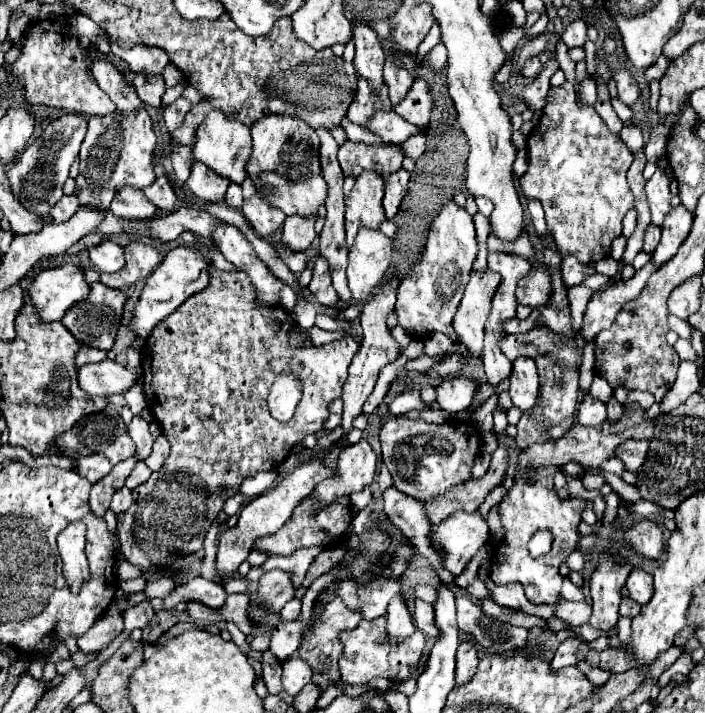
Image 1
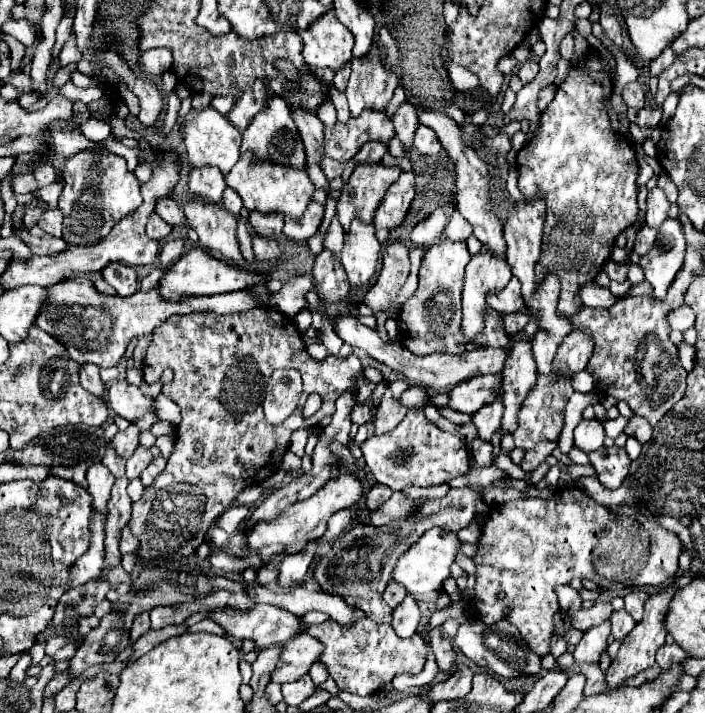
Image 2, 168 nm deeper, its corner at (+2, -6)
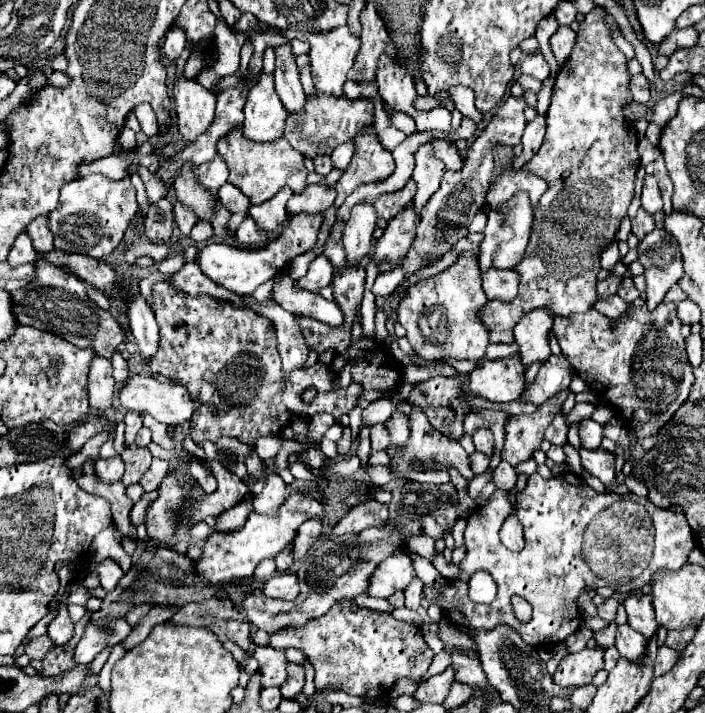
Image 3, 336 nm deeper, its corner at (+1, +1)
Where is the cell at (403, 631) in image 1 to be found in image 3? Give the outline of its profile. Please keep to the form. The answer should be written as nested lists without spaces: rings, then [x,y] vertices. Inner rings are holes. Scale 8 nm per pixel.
[[[415,576],[415,580],[411,580],[411,584],[403,590],[405,592],[405,606],[411,608],[411,610],[417,610],[419,608],[419,602],[421,602],[421,594],[423,594],[423,582]]]

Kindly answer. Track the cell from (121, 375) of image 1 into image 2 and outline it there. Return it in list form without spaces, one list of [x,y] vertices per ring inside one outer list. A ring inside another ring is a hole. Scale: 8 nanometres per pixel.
[[[114,379],[110,387],[106,387],[104,395],[110,397],[110,407],[114,413],[128,421],[136,421],[144,415],[144,411],[154,409],[154,401],[146,399],[140,389],[130,385],[126,379]]]

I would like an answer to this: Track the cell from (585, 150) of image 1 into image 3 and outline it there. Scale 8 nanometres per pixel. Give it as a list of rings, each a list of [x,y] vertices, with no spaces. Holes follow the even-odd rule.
[[[597,6],[585,16],[585,20],[579,24],[573,52],[567,58],[567,62],[561,66],[559,76],[555,78],[551,104],[545,116],[547,120],[545,140],[539,152],[525,164],[525,170],[543,178],[549,188],[541,196],[535,208],[535,220],[527,252],[523,254],[523,260],[513,268],[519,274],[519,294],[511,302],[491,300],[483,306],[483,312],[479,312],[479,320],[487,324],[491,344],[511,344],[515,340],[513,326],[521,320],[521,316],[525,316],[535,308],[549,306],[559,316],[569,316],[573,312],[587,312],[589,308],[593,308],[597,272],[601,270],[599,256],[603,248],[615,240],[619,222],[623,220],[623,216],[627,216],[627,208],[633,198],[635,172],[639,168],[637,132],[635,126],[631,126],[631,122],[627,122],[623,114],[627,102],[633,102],[633,96],[629,92],[627,58],[615,46],[605,18],[607,10],[601,6]]]

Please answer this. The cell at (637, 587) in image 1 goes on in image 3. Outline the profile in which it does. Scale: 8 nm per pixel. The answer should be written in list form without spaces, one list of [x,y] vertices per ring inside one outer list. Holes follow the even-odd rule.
[[[629,594],[623,602],[627,618],[629,618],[629,626],[643,634],[645,638],[651,638],[657,630],[657,622],[655,622],[655,612],[651,606],[651,596],[635,596]]]

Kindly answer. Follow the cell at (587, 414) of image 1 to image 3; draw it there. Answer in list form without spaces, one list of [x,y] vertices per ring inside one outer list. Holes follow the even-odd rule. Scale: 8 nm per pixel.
[[[583,420],[579,424],[579,436],[581,436],[581,446],[587,450],[597,450],[603,440],[603,426],[589,420]]]

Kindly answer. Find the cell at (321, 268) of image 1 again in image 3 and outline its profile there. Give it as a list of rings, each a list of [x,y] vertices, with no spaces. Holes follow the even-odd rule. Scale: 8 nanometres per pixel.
[[[343,220],[335,222],[335,226],[331,230],[331,236],[327,238],[327,244],[325,244],[325,250],[323,250],[323,254],[331,260],[331,264],[337,270],[343,270],[343,266],[347,266],[347,258],[345,258],[341,236],[343,236]]]

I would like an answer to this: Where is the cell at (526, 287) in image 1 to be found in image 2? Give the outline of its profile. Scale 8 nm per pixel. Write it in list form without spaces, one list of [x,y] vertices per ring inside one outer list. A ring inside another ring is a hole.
[[[510,279],[510,283],[500,291],[494,293],[486,299],[490,303],[490,307],[494,307],[494,311],[498,311],[500,315],[504,313],[516,313],[522,309],[522,295],[520,295],[520,283],[518,279]]]

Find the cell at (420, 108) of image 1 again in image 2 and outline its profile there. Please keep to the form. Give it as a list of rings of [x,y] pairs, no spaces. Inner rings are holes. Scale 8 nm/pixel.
[[[418,123],[416,127],[416,135],[414,135],[414,147],[422,153],[422,155],[436,155],[440,151],[440,141],[434,135],[434,131],[430,131],[430,127]]]

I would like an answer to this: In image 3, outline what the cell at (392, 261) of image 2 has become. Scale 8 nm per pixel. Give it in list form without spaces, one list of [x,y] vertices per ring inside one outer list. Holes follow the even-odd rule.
[[[411,202],[383,230],[383,238],[379,238],[375,244],[373,260],[377,260],[377,262],[387,260],[395,266],[401,258],[405,258],[405,254],[409,252],[409,246],[413,244],[417,224],[419,224],[419,216]]]

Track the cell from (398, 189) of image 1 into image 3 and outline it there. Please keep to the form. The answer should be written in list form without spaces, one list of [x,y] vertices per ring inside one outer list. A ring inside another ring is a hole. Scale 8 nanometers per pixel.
[[[409,180],[401,190],[395,190],[395,192],[389,192],[389,194],[383,194],[377,202],[375,202],[375,210],[379,214],[379,218],[383,220],[391,220],[393,216],[397,216],[415,196],[415,182]]]

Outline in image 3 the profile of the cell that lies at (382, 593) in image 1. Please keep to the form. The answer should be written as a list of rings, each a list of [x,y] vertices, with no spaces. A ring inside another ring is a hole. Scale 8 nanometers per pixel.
[[[281,572],[275,574],[271,580],[263,584],[263,594],[269,598],[281,598],[281,600],[292,601],[299,594],[299,580],[293,572]]]

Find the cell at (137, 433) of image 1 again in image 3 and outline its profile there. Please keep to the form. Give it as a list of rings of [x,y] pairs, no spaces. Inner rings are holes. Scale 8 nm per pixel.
[[[127,446],[125,452],[121,454],[123,462],[125,462],[125,474],[123,474],[123,484],[135,484],[139,482],[141,474],[149,468],[151,464],[151,452],[149,448],[139,448],[139,446]]]

